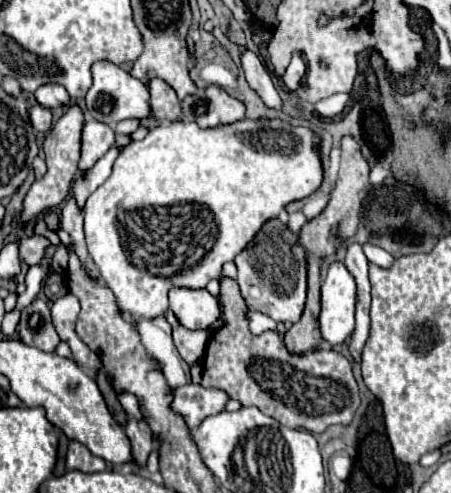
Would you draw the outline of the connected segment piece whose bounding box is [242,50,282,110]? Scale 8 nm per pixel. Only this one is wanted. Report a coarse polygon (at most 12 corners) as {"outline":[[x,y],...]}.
{"outline":[[250,50],[242,54],[244,76],[268,108],[282,110],[266,66]]}

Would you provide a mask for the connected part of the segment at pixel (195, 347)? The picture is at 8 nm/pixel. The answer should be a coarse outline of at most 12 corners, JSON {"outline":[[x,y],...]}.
{"outline":[[172,312],[174,344],[188,364],[202,360],[208,330],[186,330]]}

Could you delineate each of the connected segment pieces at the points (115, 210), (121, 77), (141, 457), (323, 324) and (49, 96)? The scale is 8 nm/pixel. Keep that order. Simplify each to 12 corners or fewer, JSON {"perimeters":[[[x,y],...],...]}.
{"perimeters":[[[166,122],[88,196],[134,326],[320,186],[310,128]],[[108,60],[92,64],[86,110],[104,124],[150,116],[150,92]],[[134,418],[124,430],[134,450],[136,462],[144,466],[152,452],[152,434]],[[332,262],[322,282],[320,330],[342,344],[354,330],[356,280]],[[44,84],[36,90],[38,104],[62,108],[72,104],[60,84]]]}

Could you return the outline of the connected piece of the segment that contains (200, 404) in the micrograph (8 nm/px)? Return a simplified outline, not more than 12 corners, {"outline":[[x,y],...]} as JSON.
{"outline":[[187,382],[172,386],[172,410],[194,432],[224,410],[222,390]]}

